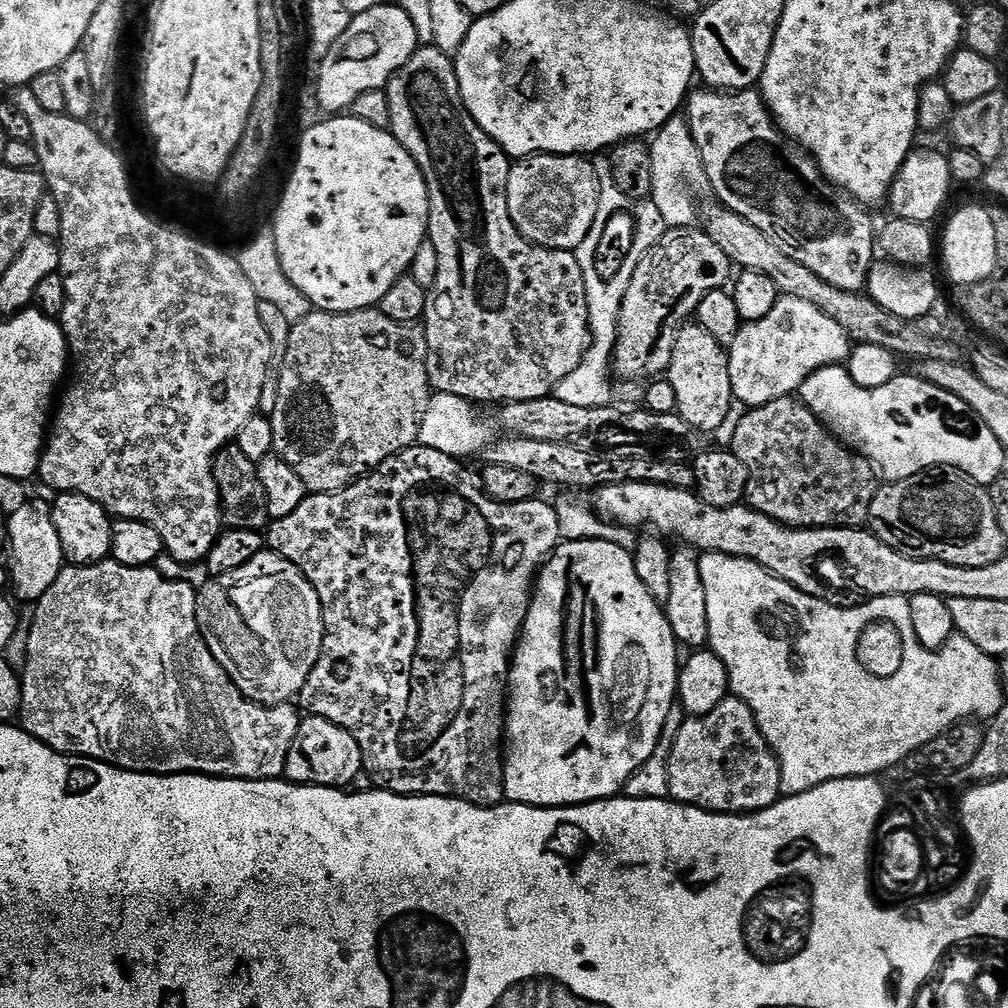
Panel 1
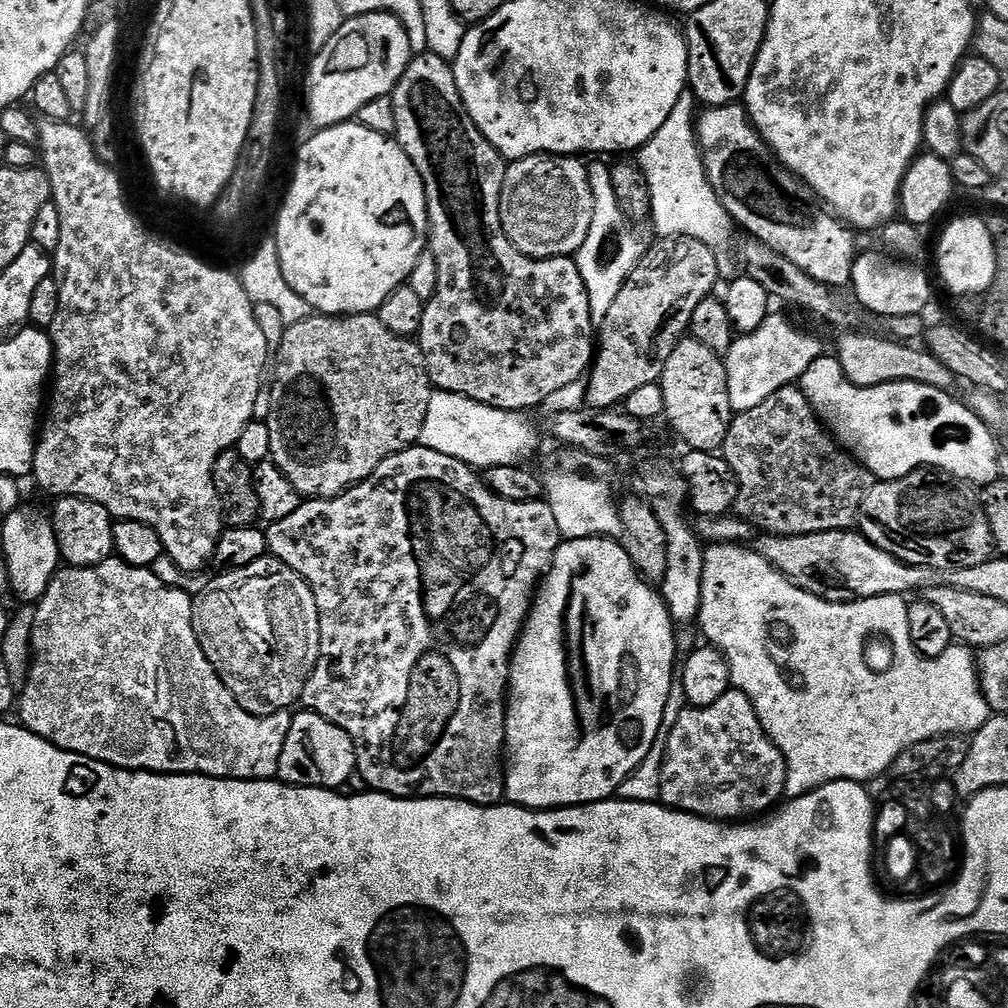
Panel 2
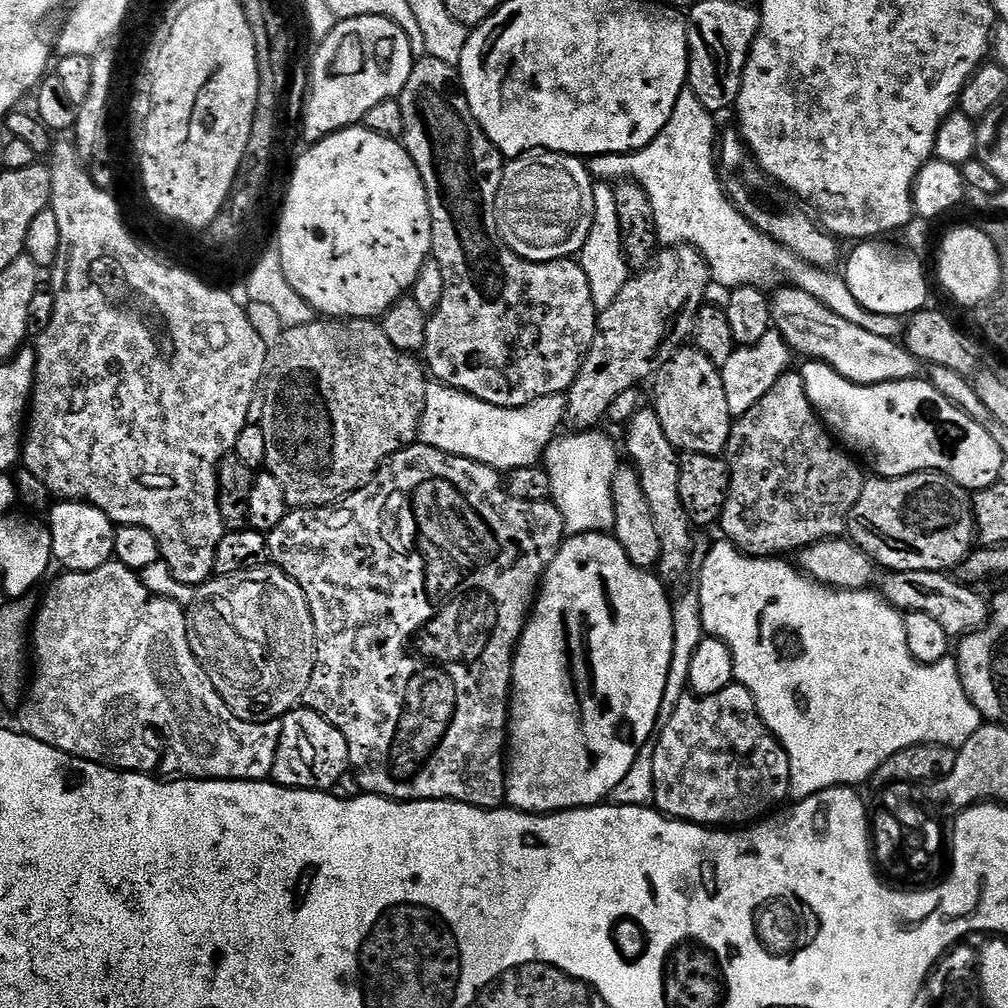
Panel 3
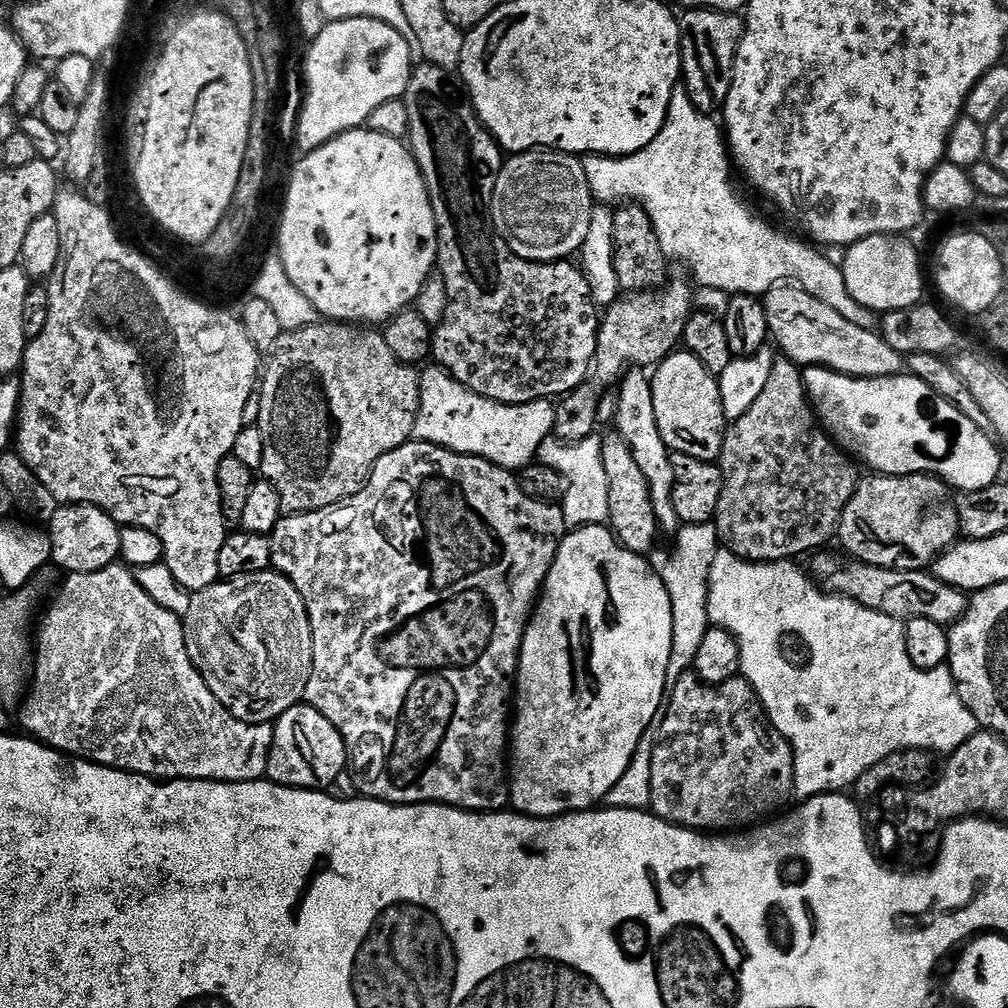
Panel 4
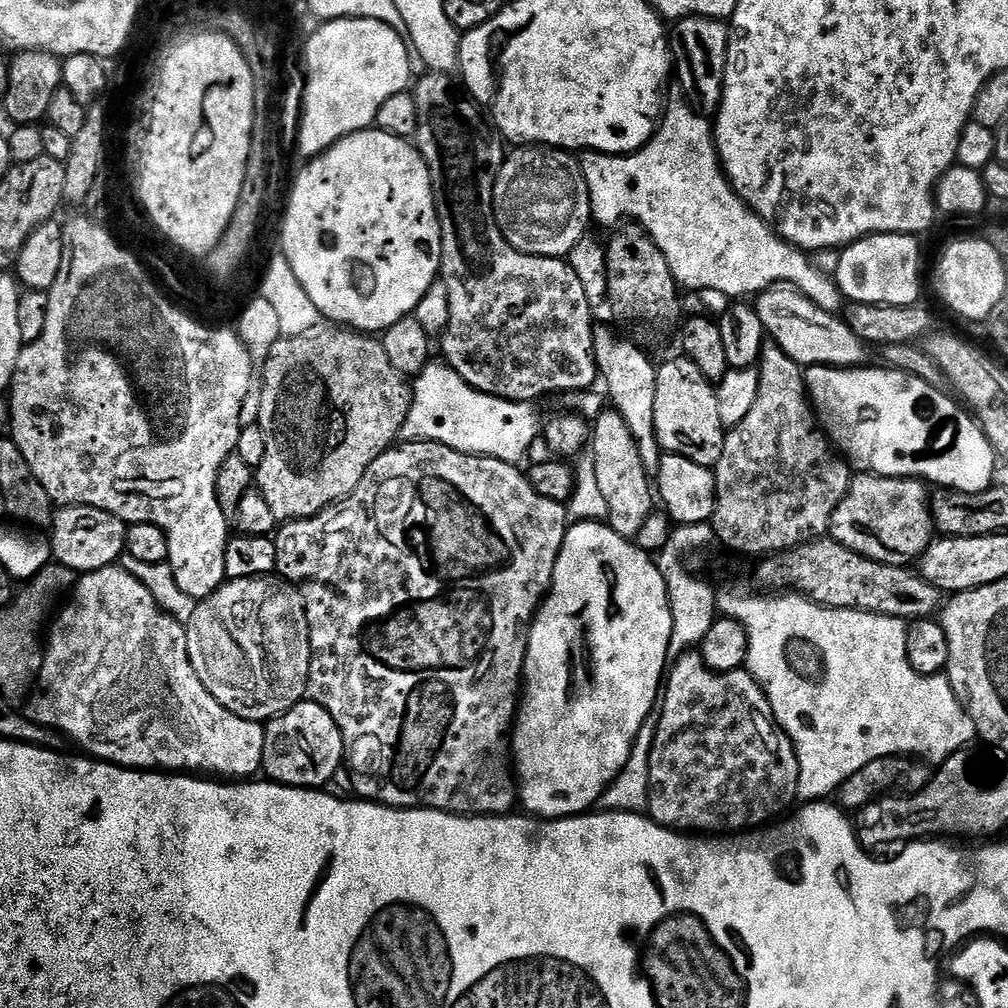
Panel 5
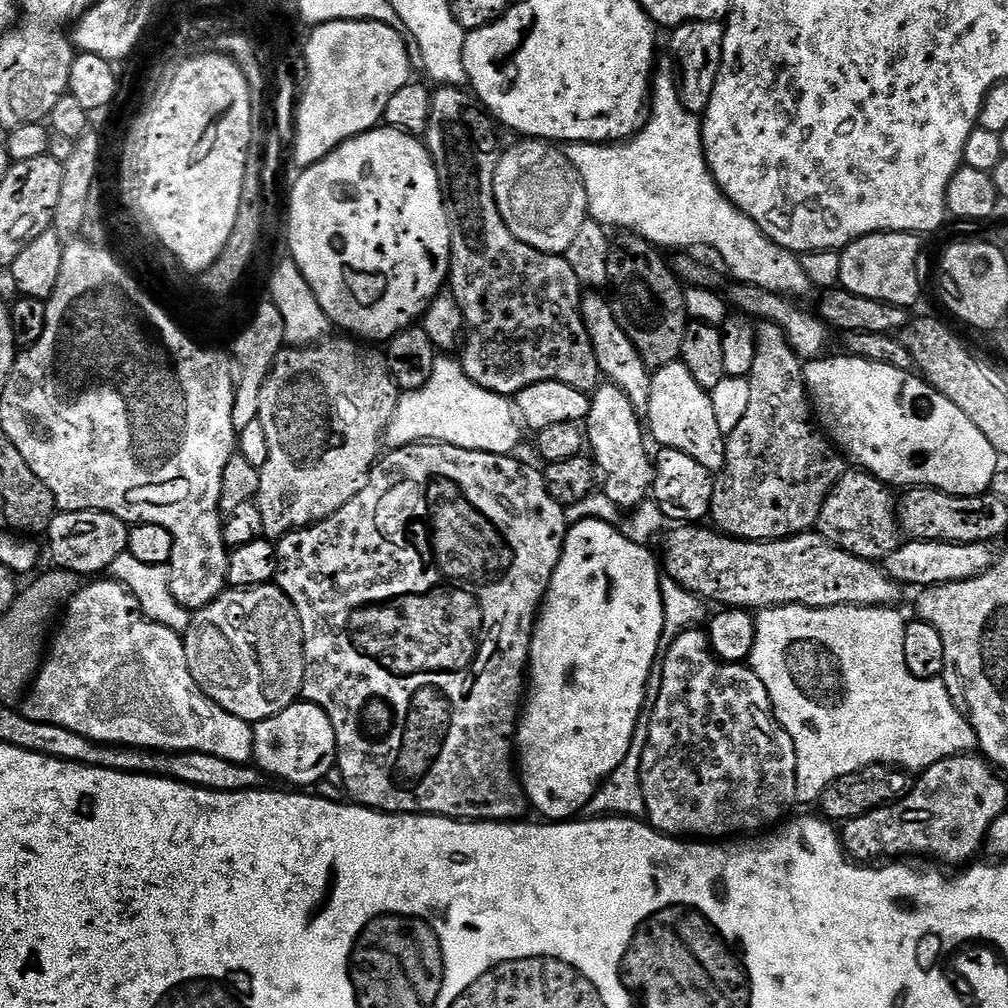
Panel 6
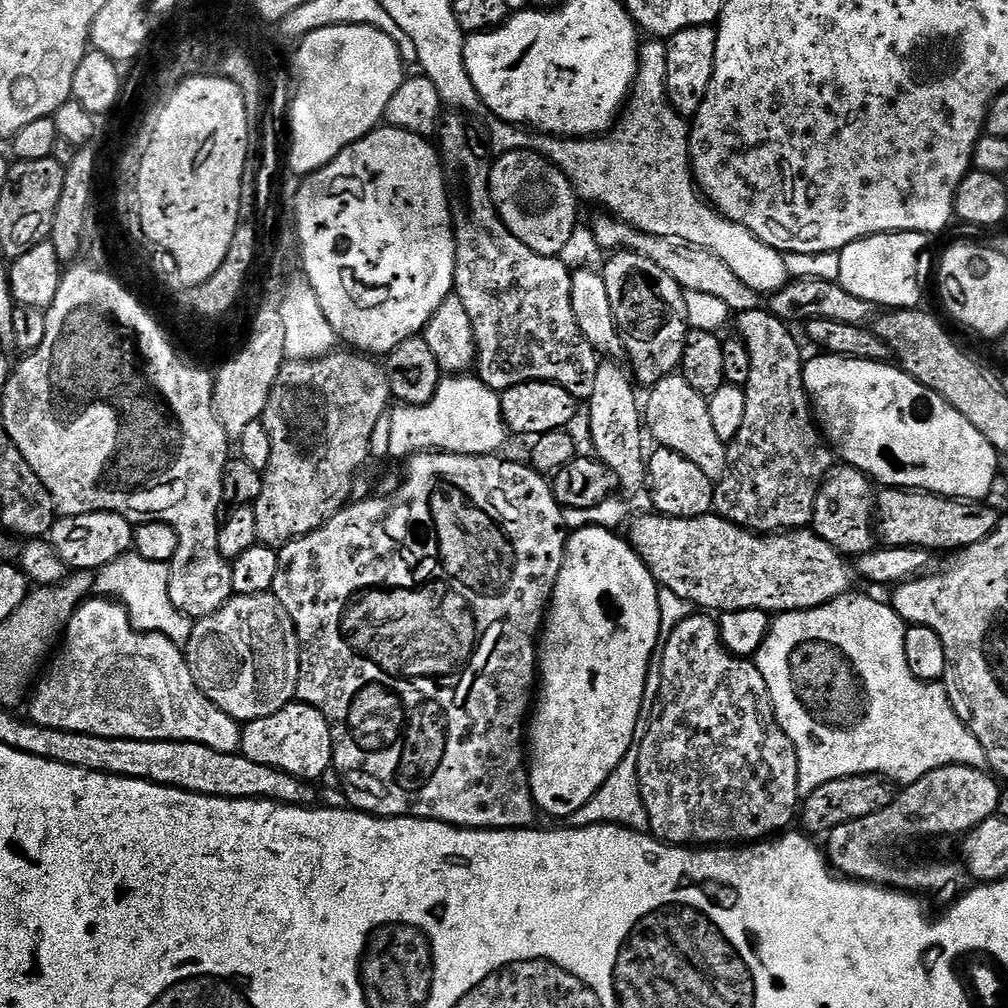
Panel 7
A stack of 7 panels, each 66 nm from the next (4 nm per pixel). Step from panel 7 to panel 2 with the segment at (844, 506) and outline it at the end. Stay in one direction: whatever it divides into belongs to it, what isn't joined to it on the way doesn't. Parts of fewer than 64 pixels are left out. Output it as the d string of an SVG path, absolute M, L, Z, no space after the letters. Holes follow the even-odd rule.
M917 468L909 476L873 483L866 494L866 502L860 507L858 528L864 537L874 542L874 546L886 550L886 554L894 554L894 558L902 562L913 564L915 568L935 568L945 573L954 568L982 566L994 556L992 531L981 493L967 480L931 468Z

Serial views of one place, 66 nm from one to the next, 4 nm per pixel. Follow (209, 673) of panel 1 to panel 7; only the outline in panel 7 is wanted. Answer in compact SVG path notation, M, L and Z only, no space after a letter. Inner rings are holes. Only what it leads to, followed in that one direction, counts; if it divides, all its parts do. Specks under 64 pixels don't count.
M89 598L76 609L75 614L70 618L68 628L62 637L62 643L59 645L50 667L43 673L42 679L35 685L34 691L31 693L31 704L32 713L30 713L30 719L32 723L41 724L43 728L57 728L58 730L66 730L67 732L81 732L82 734L109 736L110 738L130 738L131 740L181 740L182 742L198 742L202 746L210 746L210 750L240 752L241 721L233 720L221 708L214 706L214 702L206 699L202 694L202 690L198 690L198 686L190 674L188 657L182 651L181 645L175 644L169 636L164 636L161 632L140 632L133 626L132 620L128 616L128 611L125 610L123 604L111 598Z

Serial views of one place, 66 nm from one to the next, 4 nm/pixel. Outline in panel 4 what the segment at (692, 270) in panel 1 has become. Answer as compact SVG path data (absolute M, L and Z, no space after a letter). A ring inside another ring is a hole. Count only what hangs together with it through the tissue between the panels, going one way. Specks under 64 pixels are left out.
M687 279L674 280L665 283L659 290L621 295L616 303L605 311L608 313L603 313L600 332L596 336L596 359L590 378L555 405L554 434L558 439L573 444L593 435L598 428L597 416L601 396L629 371L630 365L655 366L677 351L678 345L684 339L684 327L692 316L694 305L693 285Z

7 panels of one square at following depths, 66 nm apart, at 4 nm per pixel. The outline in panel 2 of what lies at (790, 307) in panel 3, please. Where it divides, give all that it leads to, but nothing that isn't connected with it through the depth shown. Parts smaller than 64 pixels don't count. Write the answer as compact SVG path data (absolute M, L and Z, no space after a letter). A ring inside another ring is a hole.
M848 330L843 333L840 340L840 352L838 359L842 370L848 376L850 382L854 382L860 388L869 388L879 384L893 384L899 380L918 382L926 386L934 386L943 392L955 393L958 387L956 375L938 358L934 358L931 352L920 346L913 346L908 342L897 342L895 339L883 340L880 336L860 336L859 331Z

